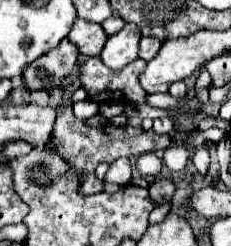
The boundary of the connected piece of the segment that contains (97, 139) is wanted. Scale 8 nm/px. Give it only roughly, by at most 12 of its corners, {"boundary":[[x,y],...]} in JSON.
{"boundary":[[57,106],[47,150],[87,172],[79,192],[101,192],[95,168],[171,146],[169,134],[87,126]]}

